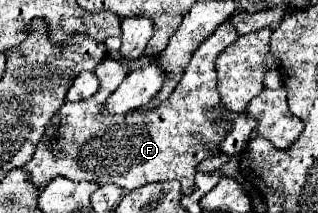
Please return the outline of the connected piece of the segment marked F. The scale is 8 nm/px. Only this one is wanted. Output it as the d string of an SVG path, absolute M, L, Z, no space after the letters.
M225 21L195 51L173 95L149 113L145 109L137 109L129 115L101 115L101 107L107 97L127 75L127 63L105 57L97 67L97 93L85 101L65 103L47 125L33 159L25 165L31 173L31 183L43 189L51 179L63 175L71 181L93 181L101 185L117 183L119 187L131 191L147 183L175 179L181 183L183 195L189 195L193 191L197 163L209 155L217 155L217 139L221 139L221 133L219 127L213 127L213 123L205 119L205 107L221 107L215 59L237 37L239 33L235 27Z

